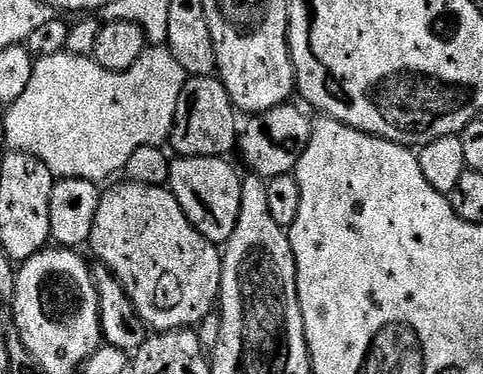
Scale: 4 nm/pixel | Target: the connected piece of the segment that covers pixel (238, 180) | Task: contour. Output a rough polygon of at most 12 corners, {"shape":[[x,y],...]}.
{"shape":[[175,157],[167,182],[217,246],[240,216],[242,178],[225,157]]}

